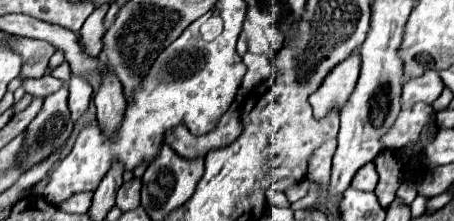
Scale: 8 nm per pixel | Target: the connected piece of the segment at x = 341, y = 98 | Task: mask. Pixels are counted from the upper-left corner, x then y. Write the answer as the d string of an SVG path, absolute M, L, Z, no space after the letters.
M350 53L324 77L318 91L310 95L308 101L314 109L314 117L324 119L330 111L340 113L344 103L352 95L358 77L360 77L360 57L356 53Z

